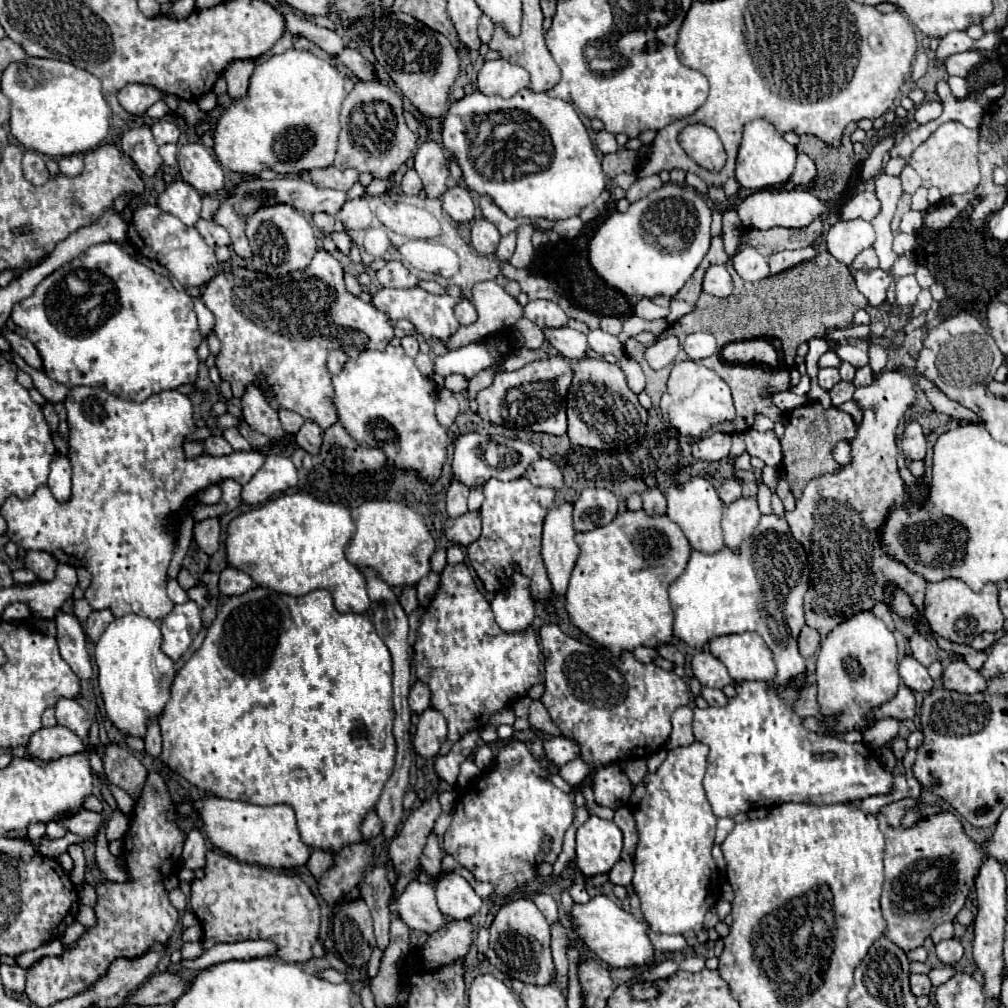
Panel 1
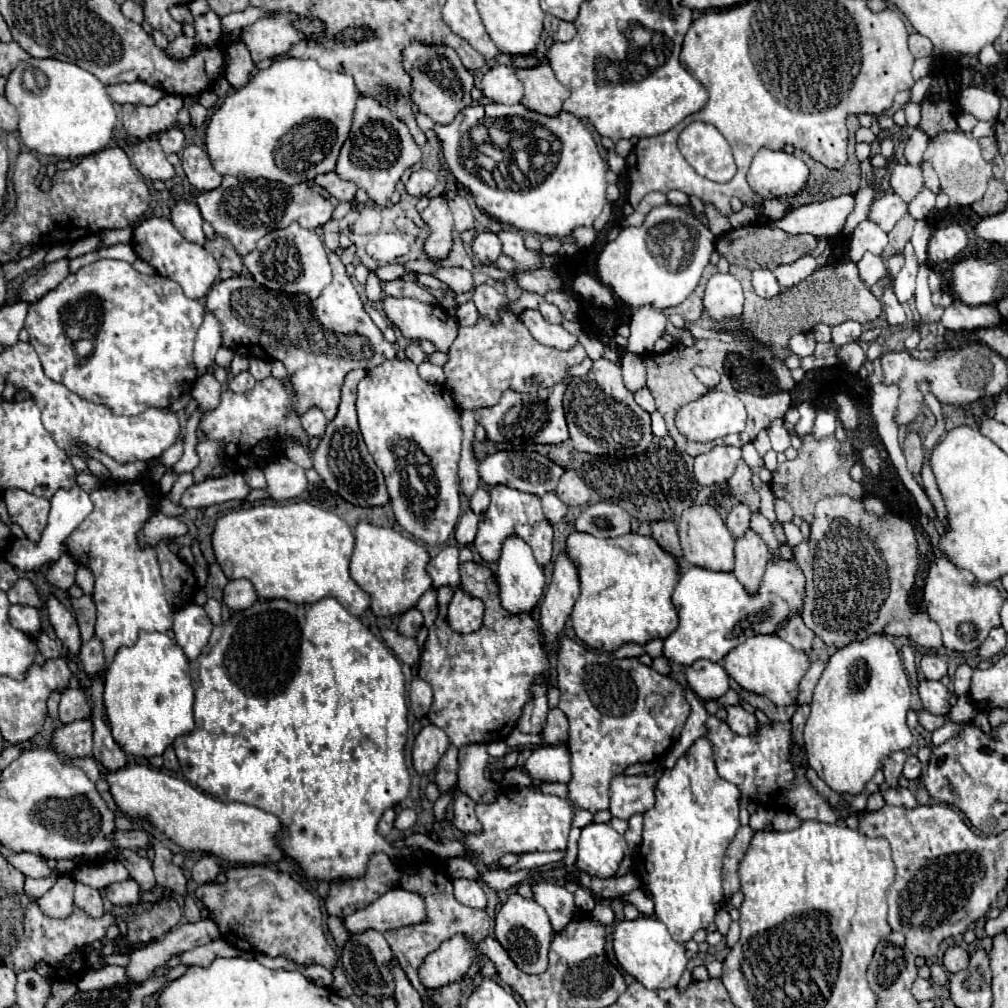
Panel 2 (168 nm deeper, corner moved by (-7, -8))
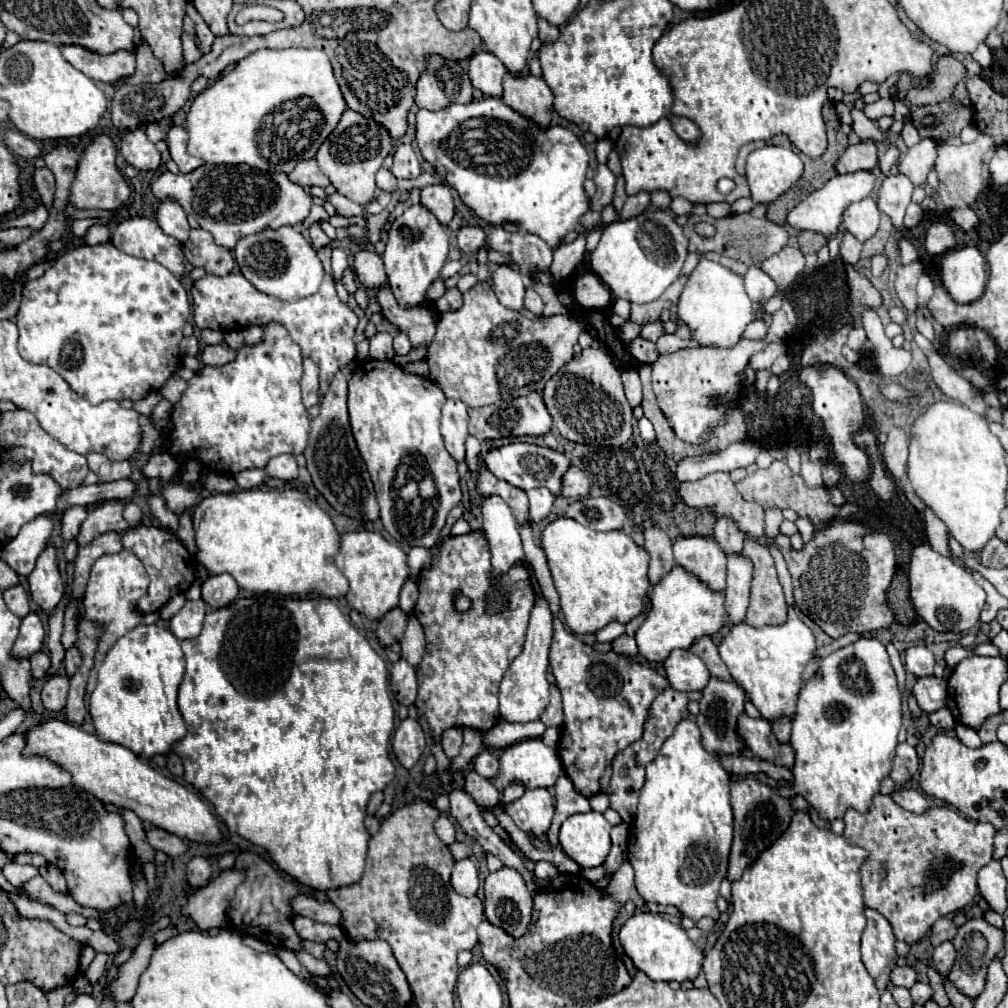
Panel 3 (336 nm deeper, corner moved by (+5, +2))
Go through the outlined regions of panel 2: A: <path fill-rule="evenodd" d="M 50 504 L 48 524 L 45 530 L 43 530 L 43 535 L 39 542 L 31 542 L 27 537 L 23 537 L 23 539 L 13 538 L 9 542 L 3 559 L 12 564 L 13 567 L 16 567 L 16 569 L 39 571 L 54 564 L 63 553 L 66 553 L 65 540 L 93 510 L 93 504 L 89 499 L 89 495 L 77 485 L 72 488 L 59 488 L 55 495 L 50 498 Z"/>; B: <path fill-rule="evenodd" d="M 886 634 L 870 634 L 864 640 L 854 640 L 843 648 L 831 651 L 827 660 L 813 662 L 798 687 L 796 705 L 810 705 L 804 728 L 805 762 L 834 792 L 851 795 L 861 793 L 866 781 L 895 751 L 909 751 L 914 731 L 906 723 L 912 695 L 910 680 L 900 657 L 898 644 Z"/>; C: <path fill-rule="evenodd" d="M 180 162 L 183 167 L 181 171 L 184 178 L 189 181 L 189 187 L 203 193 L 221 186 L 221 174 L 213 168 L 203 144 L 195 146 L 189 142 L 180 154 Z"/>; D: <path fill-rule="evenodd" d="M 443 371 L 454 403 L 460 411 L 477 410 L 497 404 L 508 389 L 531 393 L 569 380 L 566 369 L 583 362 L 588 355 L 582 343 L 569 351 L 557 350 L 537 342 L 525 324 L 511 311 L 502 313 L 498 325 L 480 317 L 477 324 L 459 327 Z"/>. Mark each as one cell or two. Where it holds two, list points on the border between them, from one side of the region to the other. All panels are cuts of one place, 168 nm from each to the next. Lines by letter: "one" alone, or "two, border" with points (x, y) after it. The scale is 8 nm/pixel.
A: one
B: two, border (826, 660), (821, 675), (814, 687), (810, 704)
C: one
D: one

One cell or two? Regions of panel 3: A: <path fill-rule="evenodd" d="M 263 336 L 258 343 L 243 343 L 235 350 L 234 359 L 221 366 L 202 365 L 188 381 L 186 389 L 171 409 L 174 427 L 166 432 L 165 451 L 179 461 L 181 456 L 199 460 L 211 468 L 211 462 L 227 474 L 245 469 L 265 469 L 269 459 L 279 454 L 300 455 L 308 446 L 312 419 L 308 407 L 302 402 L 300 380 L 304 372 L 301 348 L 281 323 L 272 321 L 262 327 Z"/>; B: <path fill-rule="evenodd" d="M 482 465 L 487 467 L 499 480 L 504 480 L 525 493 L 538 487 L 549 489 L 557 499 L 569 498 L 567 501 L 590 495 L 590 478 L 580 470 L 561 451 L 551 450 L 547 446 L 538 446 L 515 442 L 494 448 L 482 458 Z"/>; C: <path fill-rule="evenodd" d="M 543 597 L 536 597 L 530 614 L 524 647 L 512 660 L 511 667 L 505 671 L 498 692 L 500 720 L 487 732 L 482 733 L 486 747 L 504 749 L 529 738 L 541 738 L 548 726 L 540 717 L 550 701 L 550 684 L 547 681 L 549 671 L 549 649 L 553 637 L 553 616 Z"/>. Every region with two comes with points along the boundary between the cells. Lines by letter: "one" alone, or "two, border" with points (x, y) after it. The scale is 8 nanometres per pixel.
A: one
B: two, border (571, 464), (563, 474), (561, 497)
C: two, border (500, 719), (520, 723), (539, 719)

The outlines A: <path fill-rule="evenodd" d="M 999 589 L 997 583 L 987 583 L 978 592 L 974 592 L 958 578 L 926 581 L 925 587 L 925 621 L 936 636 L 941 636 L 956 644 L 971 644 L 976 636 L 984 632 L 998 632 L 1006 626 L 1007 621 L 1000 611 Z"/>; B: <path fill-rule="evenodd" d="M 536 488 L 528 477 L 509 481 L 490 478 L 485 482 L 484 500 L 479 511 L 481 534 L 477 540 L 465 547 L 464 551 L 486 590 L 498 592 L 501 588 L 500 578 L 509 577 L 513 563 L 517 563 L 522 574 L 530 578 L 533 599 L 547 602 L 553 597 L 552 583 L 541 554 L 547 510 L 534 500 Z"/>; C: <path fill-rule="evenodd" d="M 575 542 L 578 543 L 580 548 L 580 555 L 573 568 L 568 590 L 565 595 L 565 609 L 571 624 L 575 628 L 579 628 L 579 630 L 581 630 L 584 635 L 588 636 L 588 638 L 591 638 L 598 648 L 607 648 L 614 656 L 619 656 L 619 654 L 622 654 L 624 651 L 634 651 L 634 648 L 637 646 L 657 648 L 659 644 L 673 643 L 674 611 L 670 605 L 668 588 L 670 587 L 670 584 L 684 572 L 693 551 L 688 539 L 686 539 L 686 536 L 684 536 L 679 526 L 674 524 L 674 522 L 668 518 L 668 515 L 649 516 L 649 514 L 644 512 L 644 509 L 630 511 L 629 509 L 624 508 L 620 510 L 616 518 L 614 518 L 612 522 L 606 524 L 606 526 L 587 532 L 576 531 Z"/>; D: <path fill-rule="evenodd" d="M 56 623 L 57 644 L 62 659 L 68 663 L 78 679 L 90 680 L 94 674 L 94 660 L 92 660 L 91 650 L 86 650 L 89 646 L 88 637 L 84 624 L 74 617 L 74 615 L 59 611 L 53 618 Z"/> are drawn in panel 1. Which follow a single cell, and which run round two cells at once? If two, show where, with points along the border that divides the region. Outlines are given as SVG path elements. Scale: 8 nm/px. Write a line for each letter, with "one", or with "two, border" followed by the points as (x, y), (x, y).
A: one
B: one
C: one
D: one

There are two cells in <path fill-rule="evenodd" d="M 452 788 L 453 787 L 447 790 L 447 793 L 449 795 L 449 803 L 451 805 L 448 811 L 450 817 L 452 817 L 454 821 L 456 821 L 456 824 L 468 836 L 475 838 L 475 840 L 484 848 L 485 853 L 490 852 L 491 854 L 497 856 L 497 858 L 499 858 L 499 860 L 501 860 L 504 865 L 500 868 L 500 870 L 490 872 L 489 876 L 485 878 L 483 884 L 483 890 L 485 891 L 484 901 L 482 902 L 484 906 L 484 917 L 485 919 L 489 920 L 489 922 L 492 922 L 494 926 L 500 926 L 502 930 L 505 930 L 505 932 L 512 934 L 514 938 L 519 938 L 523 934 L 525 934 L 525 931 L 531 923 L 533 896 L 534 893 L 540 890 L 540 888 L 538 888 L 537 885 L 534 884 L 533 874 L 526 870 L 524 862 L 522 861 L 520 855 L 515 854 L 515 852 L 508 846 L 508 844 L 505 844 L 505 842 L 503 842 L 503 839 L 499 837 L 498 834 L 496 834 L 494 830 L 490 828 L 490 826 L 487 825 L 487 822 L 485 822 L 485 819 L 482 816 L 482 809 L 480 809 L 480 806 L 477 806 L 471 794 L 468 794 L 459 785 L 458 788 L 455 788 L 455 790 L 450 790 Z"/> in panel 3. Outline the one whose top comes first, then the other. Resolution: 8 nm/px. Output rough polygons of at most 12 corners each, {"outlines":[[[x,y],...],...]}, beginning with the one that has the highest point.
{"outlines":[[[459,785],[447,790],[450,817],[468,836],[516,867],[531,893],[539,891],[520,855],[487,825],[482,809]],[[516,867],[490,872],[484,917],[519,938],[533,896]]]}

